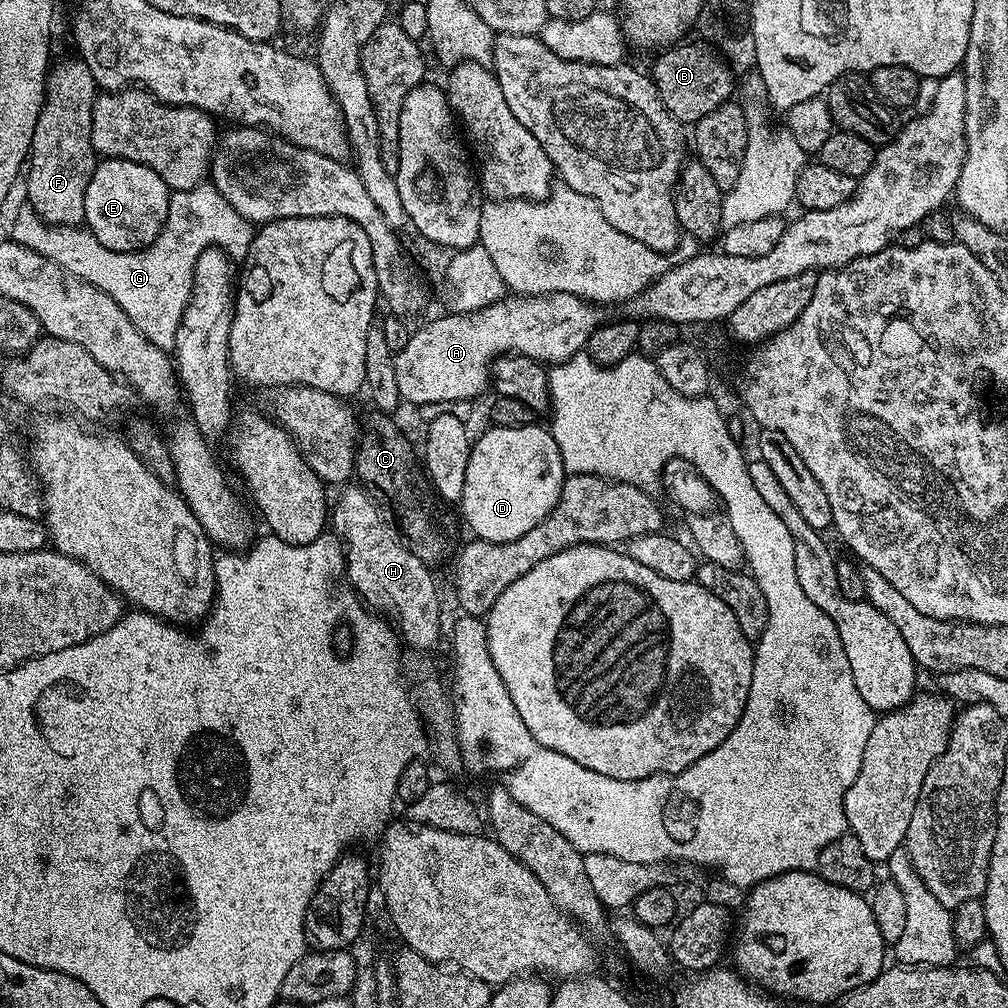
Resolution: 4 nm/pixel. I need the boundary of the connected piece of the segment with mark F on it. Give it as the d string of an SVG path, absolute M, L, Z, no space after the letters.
M79 58L73 60L60 60L51 65L48 70L48 82L44 90L44 104L40 107L38 114L38 126L34 126L34 138L32 139L32 150L26 161L26 176L28 172L28 200L27 203L35 212L40 215L48 224L67 224L69 226L80 226L85 223L85 195L86 188L90 183L91 175L98 163L98 154L92 145L92 111L94 110L94 102L98 95L98 89L94 82L94 74L90 74L90 66L86 66L86 62Z

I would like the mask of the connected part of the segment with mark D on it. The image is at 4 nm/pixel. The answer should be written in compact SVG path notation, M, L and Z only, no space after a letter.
M533 422L526 426L505 428L492 426L489 427L489 432L475 437L466 465L465 486L458 503L458 508L464 511L464 520L475 539L510 542L514 538L522 538L526 530L538 526L538 522L542 522L542 518L546 518L554 510L566 473L558 442L554 442L547 427L539 428L538 424Z

